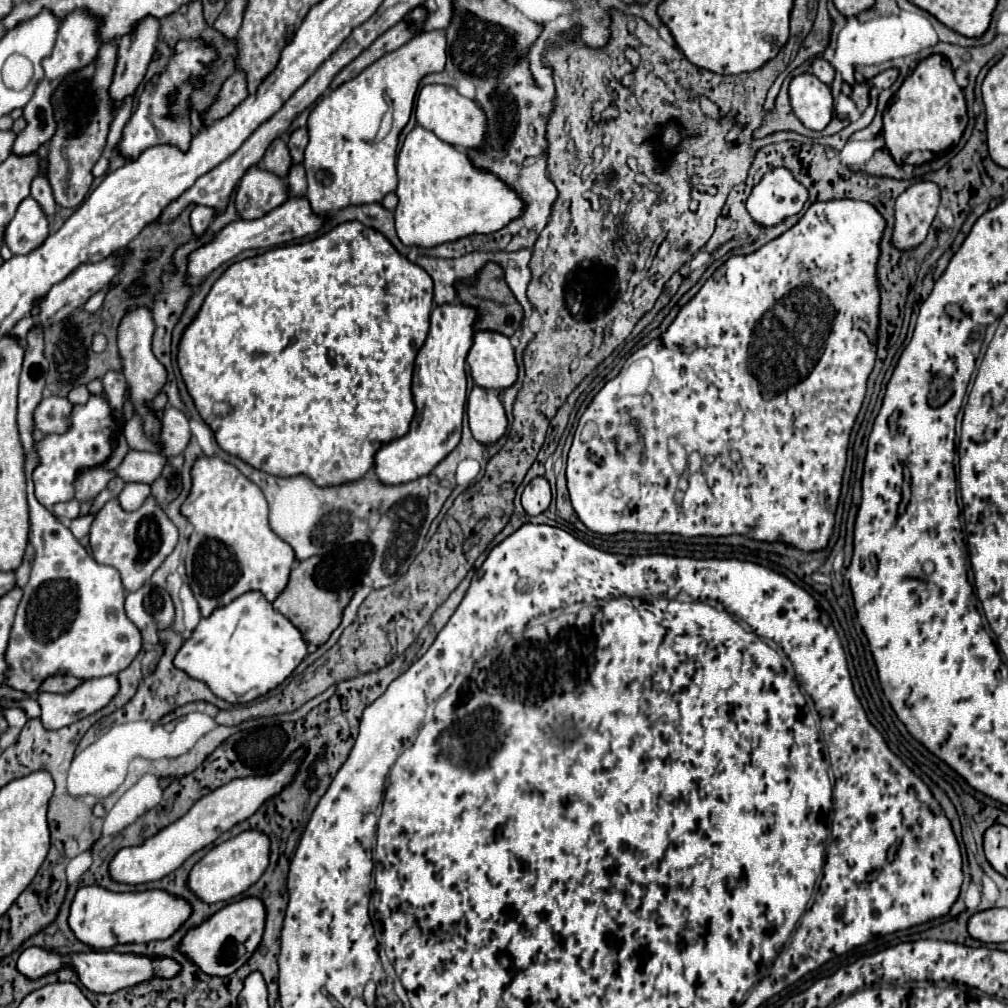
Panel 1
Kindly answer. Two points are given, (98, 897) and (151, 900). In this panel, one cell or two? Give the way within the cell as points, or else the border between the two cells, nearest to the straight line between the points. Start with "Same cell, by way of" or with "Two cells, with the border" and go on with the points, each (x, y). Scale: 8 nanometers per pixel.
Same cell, by way of (139, 912)

